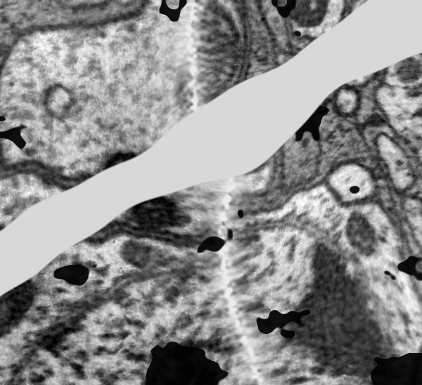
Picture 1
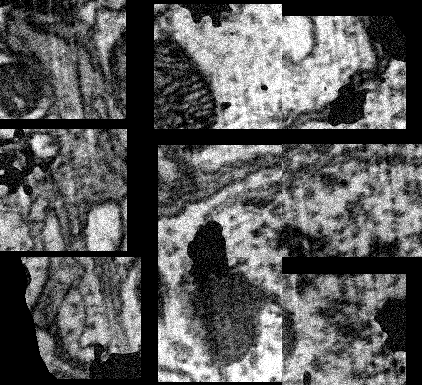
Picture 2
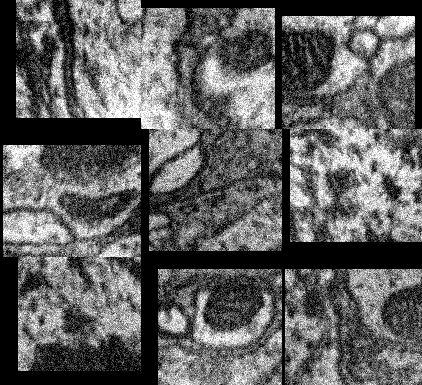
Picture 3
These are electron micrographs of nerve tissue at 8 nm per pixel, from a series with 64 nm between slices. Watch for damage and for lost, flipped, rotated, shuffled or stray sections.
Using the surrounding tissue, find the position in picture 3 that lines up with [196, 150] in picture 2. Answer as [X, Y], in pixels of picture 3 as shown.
[390, 324]

